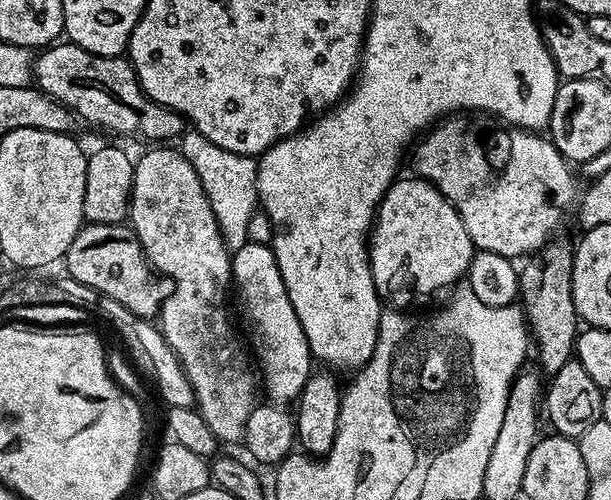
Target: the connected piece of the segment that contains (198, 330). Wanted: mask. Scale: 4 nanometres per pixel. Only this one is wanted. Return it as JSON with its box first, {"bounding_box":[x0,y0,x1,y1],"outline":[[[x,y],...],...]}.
{"bounding_box":[129,146,257,444],"outline":[[[174,146],[152,147],[155,147],[152,151],[134,160],[129,226],[143,246],[147,262],[160,276],[167,276],[174,283],[171,295],[159,309],[157,326],[173,353],[177,353],[209,429],[224,444],[238,439],[240,442],[249,413],[257,405],[257,375],[248,348],[245,343],[243,348],[227,312],[227,290],[233,287],[232,252],[223,240],[193,165]]]}

